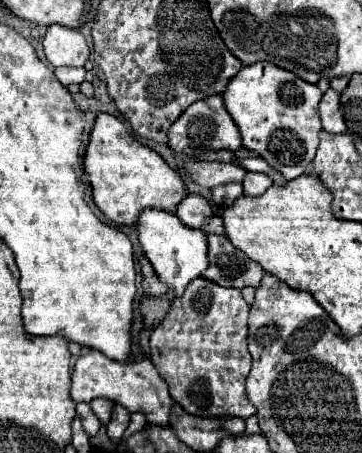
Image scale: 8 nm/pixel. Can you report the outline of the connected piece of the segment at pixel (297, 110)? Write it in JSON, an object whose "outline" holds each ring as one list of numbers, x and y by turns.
{"outline":[[254,63,254,67,244,67,242,73,238,73,224,91,226,109,230,111,242,135,242,147,258,153,274,171,284,175,286,181,292,181,298,175,302,175,316,155,318,133,322,131,322,123,318,115,320,99,322,95,318,87,310,83,302,83,302,79,290,75,290,71,282,71,280,67,278,69,270,67,270,63]]}

